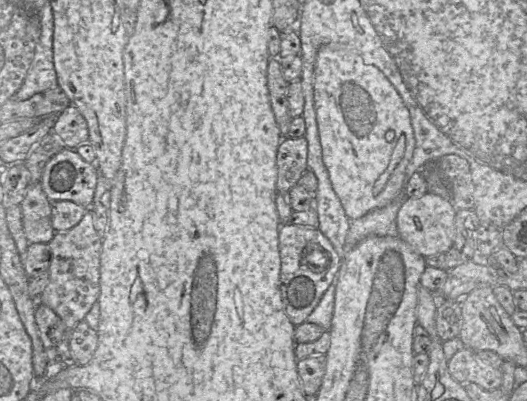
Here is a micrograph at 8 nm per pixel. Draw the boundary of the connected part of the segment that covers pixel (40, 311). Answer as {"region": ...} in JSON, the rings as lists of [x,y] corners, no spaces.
{"region":[[[37,301],[35,319],[48,364],[60,361],[57,347],[69,331],[62,319],[48,306]]]}

